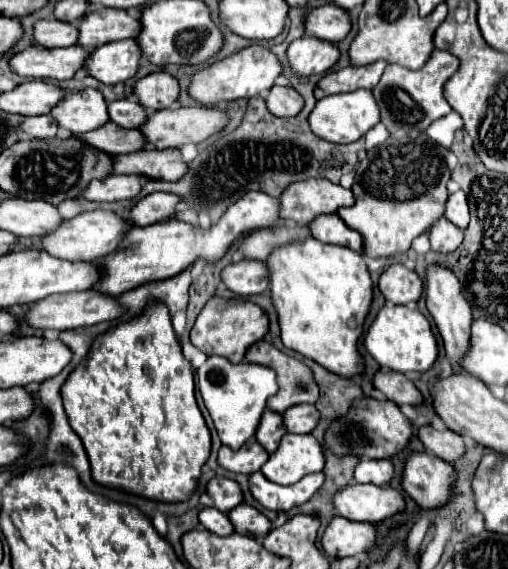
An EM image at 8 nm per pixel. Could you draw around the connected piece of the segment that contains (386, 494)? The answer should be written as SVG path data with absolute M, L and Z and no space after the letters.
M354 484L336 492L336 512L348 520L358 522L382 522L400 514L406 506L404 496L390 486Z

